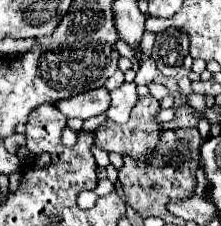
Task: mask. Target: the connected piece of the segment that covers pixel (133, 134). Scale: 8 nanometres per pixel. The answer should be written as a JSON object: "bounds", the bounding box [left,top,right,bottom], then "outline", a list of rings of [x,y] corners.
{"bounds":[95,96,161,160],"outline":[[[153,96],[139,98],[125,124],[105,122],[95,130],[95,144],[107,152],[129,154],[135,160],[145,160],[159,142],[161,124],[155,122],[159,100]]]}

